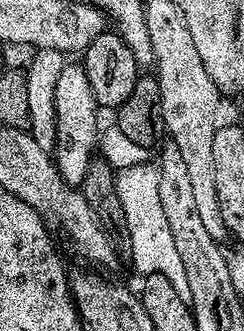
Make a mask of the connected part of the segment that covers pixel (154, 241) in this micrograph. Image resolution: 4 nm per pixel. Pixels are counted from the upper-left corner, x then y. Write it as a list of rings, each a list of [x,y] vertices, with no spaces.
[[[149,163],[125,168],[116,174],[117,195],[121,198],[126,225],[129,226],[130,262],[145,277],[153,272],[161,272],[169,278],[173,289],[177,289],[182,299],[187,299],[190,293],[188,278],[185,276],[185,266],[178,256],[169,223],[162,210],[158,175],[158,170]]]

